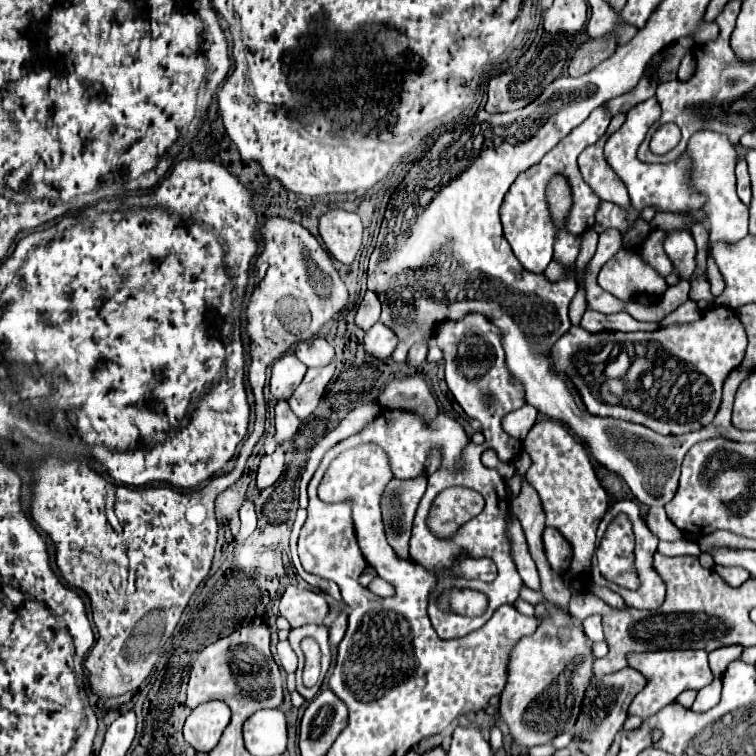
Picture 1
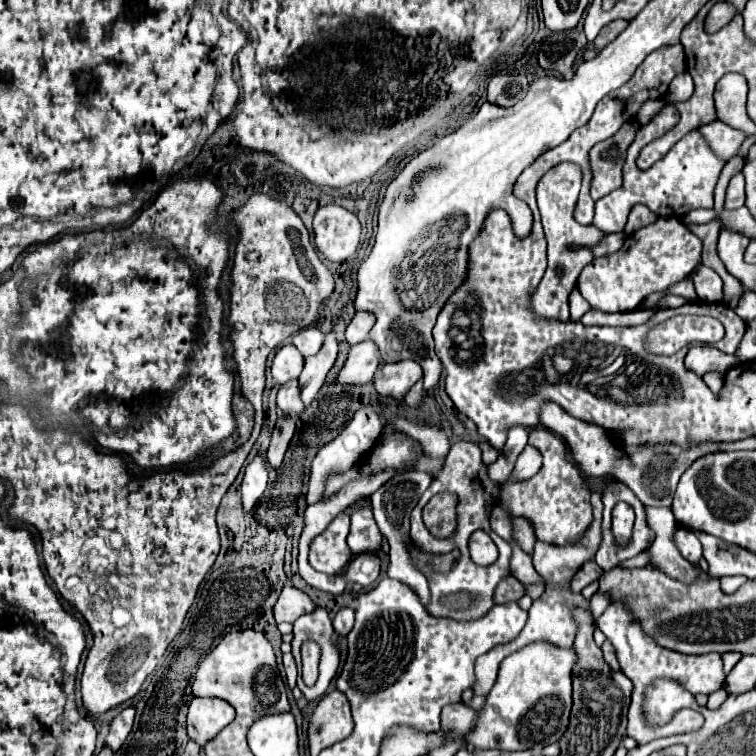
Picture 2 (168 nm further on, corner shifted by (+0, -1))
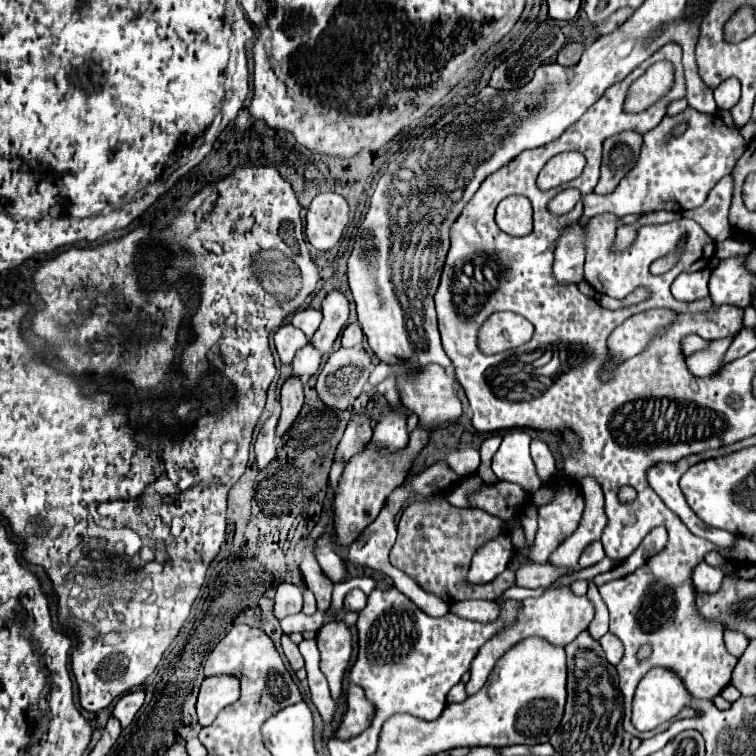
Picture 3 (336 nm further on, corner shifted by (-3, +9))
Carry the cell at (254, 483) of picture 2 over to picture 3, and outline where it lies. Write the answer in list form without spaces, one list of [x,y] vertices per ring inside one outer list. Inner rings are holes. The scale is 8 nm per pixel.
[[[273,411],[260,430],[255,442],[255,462],[259,468],[265,468],[276,455],[276,426],[280,411]]]

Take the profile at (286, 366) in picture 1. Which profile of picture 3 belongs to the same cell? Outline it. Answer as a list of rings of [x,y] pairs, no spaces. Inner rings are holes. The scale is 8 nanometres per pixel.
[[[283,324],[275,332],[273,342],[275,342],[275,348],[277,348],[277,354],[279,354],[281,362],[291,364],[295,352],[307,344],[307,336],[299,328],[295,328],[291,324]]]

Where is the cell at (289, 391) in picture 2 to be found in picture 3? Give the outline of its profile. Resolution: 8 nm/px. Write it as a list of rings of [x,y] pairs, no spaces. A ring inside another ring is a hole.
[[[307,342],[307,346],[299,350],[299,354],[295,354],[293,374],[297,374],[303,382],[307,382],[319,370],[319,364],[321,364],[321,352],[313,348],[311,342]]]

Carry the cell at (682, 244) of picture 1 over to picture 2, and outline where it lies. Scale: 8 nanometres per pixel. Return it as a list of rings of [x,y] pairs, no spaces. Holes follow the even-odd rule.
[[[698,264],[692,270],[690,278],[692,278],[692,282],[696,286],[696,294],[702,302],[720,302],[722,300],[722,280],[712,268]]]

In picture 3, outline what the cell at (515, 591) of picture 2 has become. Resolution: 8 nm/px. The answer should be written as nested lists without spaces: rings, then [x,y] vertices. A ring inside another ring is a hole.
[[[429,500],[429,502],[413,502],[409,504],[399,520],[397,542],[391,550],[391,564],[405,574],[409,574],[423,590],[443,598],[445,602],[457,600],[495,600],[509,586],[515,584],[515,574],[505,570],[501,576],[487,584],[471,584],[467,580],[467,572],[471,566],[471,558],[475,550],[497,538],[503,532],[503,520],[487,514],[477,508],[457,508],[447,500]],[[499,530],[499,534],[497,534]]]

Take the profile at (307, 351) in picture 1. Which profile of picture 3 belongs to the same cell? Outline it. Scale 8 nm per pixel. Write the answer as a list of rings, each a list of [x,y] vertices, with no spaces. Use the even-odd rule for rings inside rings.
[[[305,308],[305,310],[299,310],[291,316],[291,324],[299,330],[305,332],[307,338],[311,338],[315,334],[315,330],[319,328],[319,322],[321,322],[321,312],[319,310],[313,310],[313,308]]]

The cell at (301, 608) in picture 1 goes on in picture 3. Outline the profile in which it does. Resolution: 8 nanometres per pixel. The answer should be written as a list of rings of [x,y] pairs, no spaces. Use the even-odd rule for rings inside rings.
[[[289,582],[279,584],[277,594],[275,594],[275,606],[273,606],[273,614],[275,618],[285,618],[289,614],[297,614],[301,612],[303,606],[303,598],[301,598],[301,588]]]

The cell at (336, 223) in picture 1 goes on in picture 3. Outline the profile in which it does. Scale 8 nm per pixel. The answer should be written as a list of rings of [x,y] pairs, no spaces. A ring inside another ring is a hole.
[[[335,192],[317,194],[307,208],[305,236],[317,250],[333,248],[349,222],[347,200]]]

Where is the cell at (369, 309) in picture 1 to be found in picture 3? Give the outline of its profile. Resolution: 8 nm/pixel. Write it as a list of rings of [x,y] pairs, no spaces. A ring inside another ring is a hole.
[[[349,324],[349,326],[343,330],[341,346],[343,346],[343,348],[351,348],[351,346],[357,346],[357,344],[361,344],[361,340],[363,340],[361,326],[359,326],[359,324]]]

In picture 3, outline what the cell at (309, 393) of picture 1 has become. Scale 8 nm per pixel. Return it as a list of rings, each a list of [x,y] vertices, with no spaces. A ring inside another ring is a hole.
[[[331,290],[323,300],[321,312],[323,312],[323,320],[321,320],[321,326],[317,328],[317,332],[313,334],[311,342],[321,354],[327,354],[327,352],[331,352],[331,346],[337,340],[341,328],[347,324],[349,300],[345,298],[343,292]]]

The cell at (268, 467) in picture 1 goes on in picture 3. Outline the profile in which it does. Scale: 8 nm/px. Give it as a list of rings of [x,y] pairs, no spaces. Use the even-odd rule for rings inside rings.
[[[297,376],[285,380],[281,388],[281,418],[277,424],[277,436],[283,436],[285,430],[295,422],[299,410],[303,406],[303,382]]]

